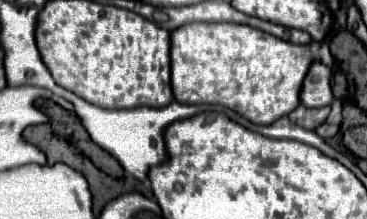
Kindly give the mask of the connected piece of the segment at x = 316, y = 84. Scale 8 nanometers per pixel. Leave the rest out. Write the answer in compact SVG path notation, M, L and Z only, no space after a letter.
M313 63L303 83L301 105L325 107L325 105L331 105L333 101L335 97L331 91L331 68L323 63Z

